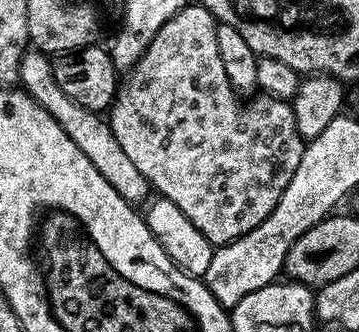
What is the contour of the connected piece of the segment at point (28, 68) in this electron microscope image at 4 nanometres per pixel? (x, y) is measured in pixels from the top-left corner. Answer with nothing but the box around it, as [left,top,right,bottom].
[18,51,152,203]

